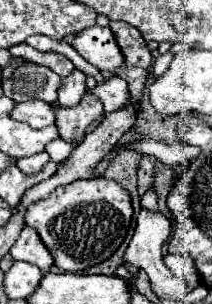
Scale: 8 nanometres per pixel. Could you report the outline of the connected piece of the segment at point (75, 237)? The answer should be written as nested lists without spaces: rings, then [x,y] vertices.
[[[94,177],[86,181],[74,181],[58,187],[48,199],[30,205],[26,213],[26,225],[34,227],[50,249],[54,263],[66,273],[78,273],[92,265],[98,265],[112,257],[122,245],[132,219],[132,203],[128,191],[116,181]]]

